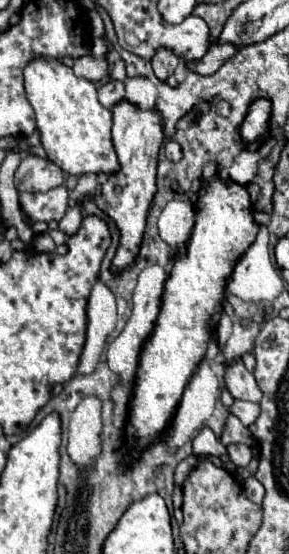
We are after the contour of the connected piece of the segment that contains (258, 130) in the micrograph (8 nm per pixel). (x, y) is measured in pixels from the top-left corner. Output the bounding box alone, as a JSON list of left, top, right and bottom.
[241,100,271,144]

